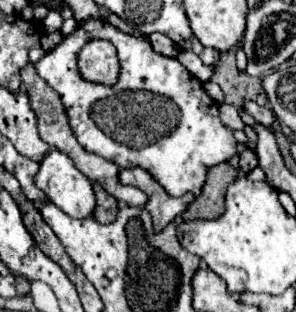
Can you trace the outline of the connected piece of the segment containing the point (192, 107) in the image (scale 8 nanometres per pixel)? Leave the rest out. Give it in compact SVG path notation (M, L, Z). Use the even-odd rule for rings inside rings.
M88 19L78 23L78 29L74 33L66 35L52 51L48 51L36 63L36 71L44 81L52 85L52 89L60 93L60 99L70 117L70 127L72 131L76 131L76 139L86 151L96 153L124 169L132 169L132 167L146 169L164 187L164 191L170 197L180 197L184 193L192 193L194 197L198 197L208 169L236 155L236 141L232 137L232 129L224 127L218 119L218 103L212 97L208 97L208 93L202 89L202 83L178 59L156 53L148 37L144 35L136 37L120 31L118 27L112 27L102 19ZM90 39L104 39L116 47L122 71L114 87L94 85L82 79L78 71L76 55L80 47L84 47ZM134 95L138 95L138 101L132 99Z

